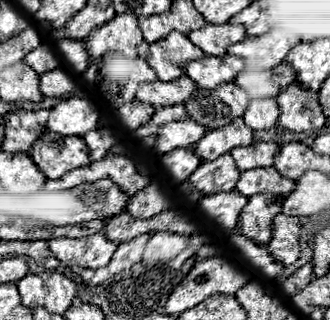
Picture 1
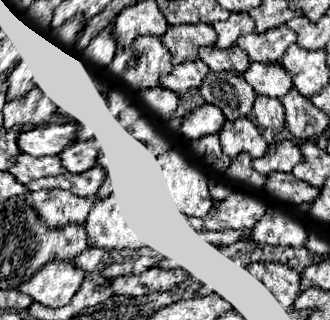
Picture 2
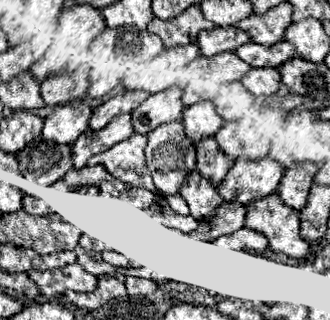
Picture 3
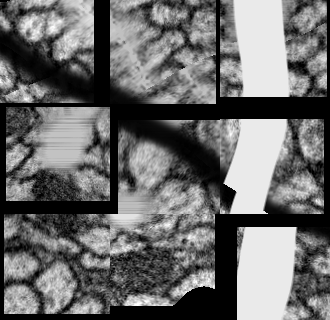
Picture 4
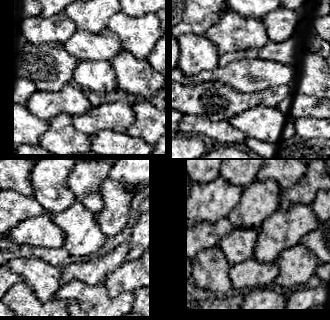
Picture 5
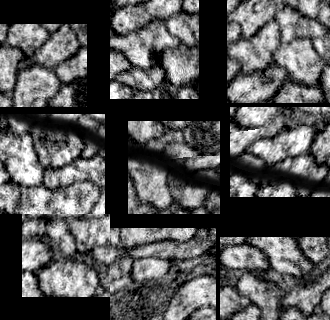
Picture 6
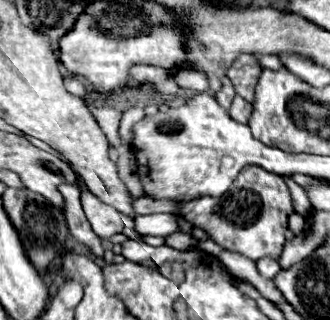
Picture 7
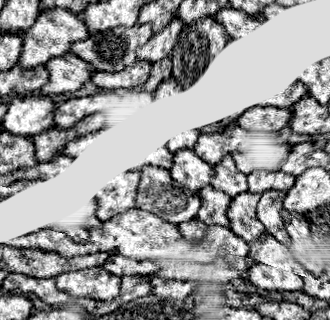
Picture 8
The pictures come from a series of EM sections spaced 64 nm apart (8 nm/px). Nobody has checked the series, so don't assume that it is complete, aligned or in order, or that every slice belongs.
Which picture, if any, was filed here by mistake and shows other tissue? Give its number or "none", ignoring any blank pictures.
7

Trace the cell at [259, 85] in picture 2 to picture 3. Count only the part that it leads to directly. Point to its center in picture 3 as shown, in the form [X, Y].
[256, 55]

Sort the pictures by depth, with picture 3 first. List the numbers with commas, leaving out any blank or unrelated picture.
3, 6, 1, 8, 5, 2, 4

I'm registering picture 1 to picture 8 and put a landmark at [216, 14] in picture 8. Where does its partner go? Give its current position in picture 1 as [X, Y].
[233, 83]

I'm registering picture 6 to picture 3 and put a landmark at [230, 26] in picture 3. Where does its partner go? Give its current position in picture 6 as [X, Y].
[193, 45]

